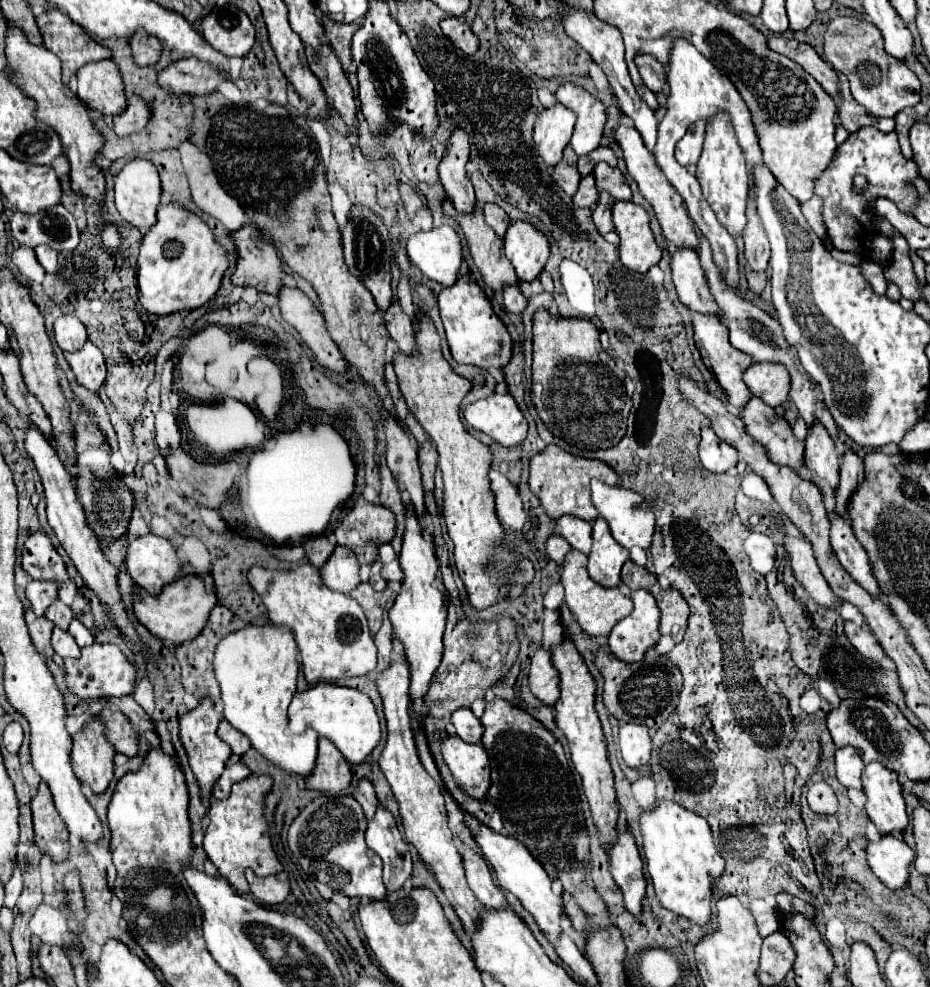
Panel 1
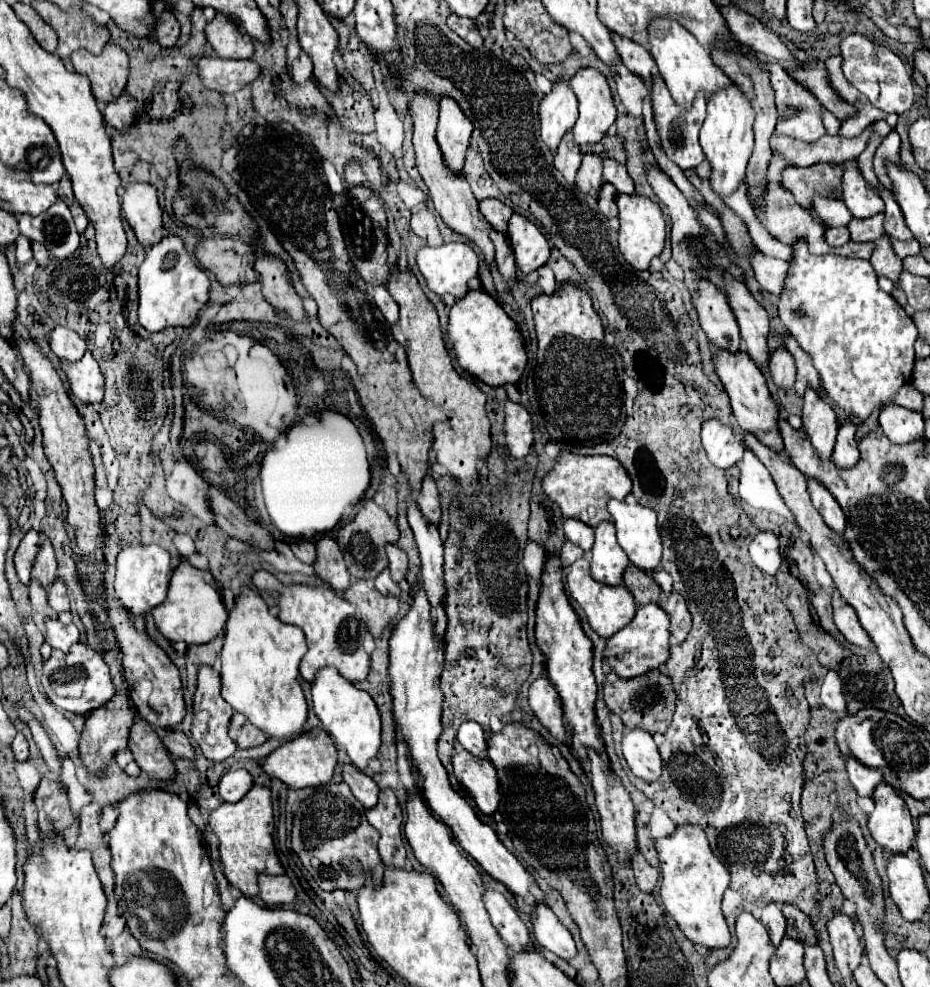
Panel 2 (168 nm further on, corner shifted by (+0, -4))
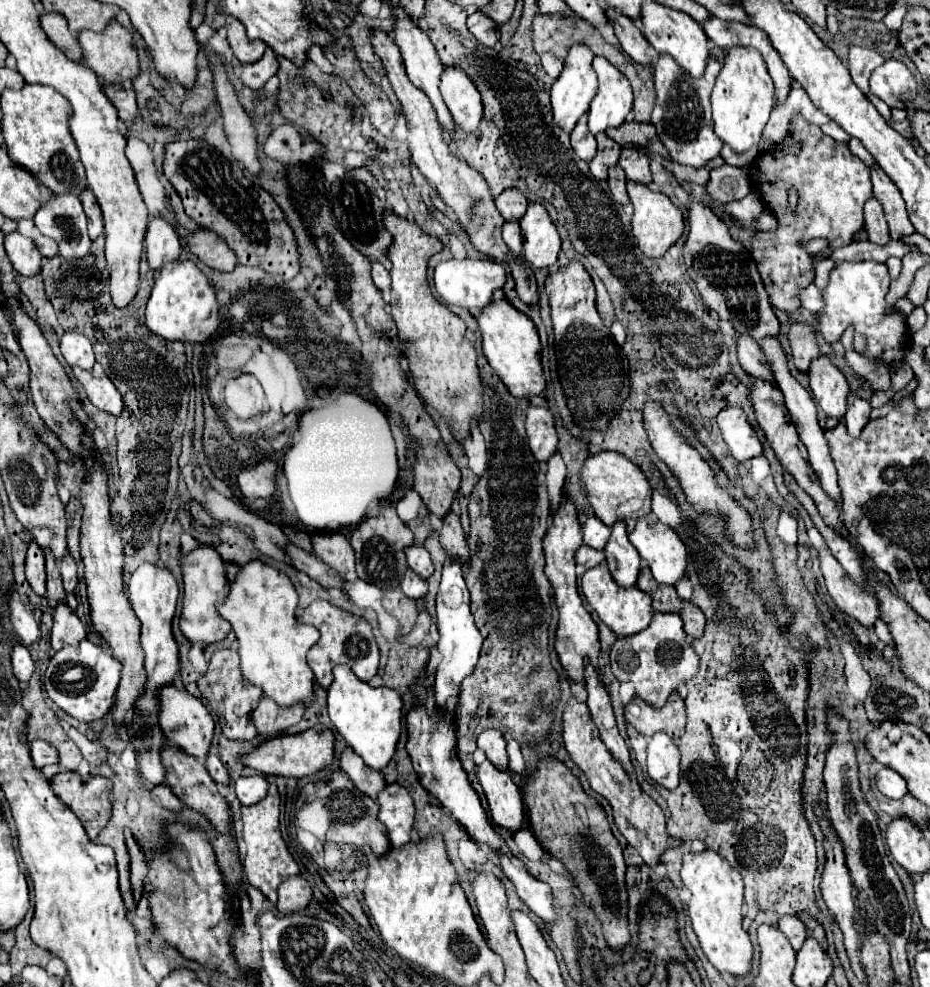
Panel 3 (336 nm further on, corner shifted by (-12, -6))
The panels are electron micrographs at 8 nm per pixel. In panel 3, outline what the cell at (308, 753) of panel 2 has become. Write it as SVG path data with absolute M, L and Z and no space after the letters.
M317 725L317 727L311 727L311 729L307 729L303 733L297 733L297 735L275 737L275 739L263 743L253 753L245 755L241 759L241 763L247 765L247 767L257 769L261 773L303 779L303 777L317 775L319 771L329 769L333 765L333 755L335 755L335 747L333 745L335 745L335 737L333 737L331 729L325 727L325 725Z

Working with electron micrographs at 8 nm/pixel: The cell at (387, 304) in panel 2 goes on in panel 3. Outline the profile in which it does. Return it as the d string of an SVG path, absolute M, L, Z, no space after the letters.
M373 263L371 275L373 275L375 285L377 285L383 293L391 293L391 277L389 277L389 271L387 271L381 263Z

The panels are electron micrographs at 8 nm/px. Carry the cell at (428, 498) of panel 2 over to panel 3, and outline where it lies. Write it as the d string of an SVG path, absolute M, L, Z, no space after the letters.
M449 511L449 515L443 517L443 527L439 531L439 541L451 557L455 557L459 561L469 561L469 547L467 547L467 541L463 537L459 517L453 511Z

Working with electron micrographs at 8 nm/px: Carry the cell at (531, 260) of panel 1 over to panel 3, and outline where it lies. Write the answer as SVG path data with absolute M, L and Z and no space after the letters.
M531 203L525 217L519 221L523 233L523 259L525 263L545 269L555 265L561 249L561 237L541 203Z

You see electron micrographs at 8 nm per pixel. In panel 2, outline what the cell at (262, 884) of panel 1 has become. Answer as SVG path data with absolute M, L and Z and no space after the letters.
M261 875L259 897L267 907L289 905L295 899L295 887L287 875Z

